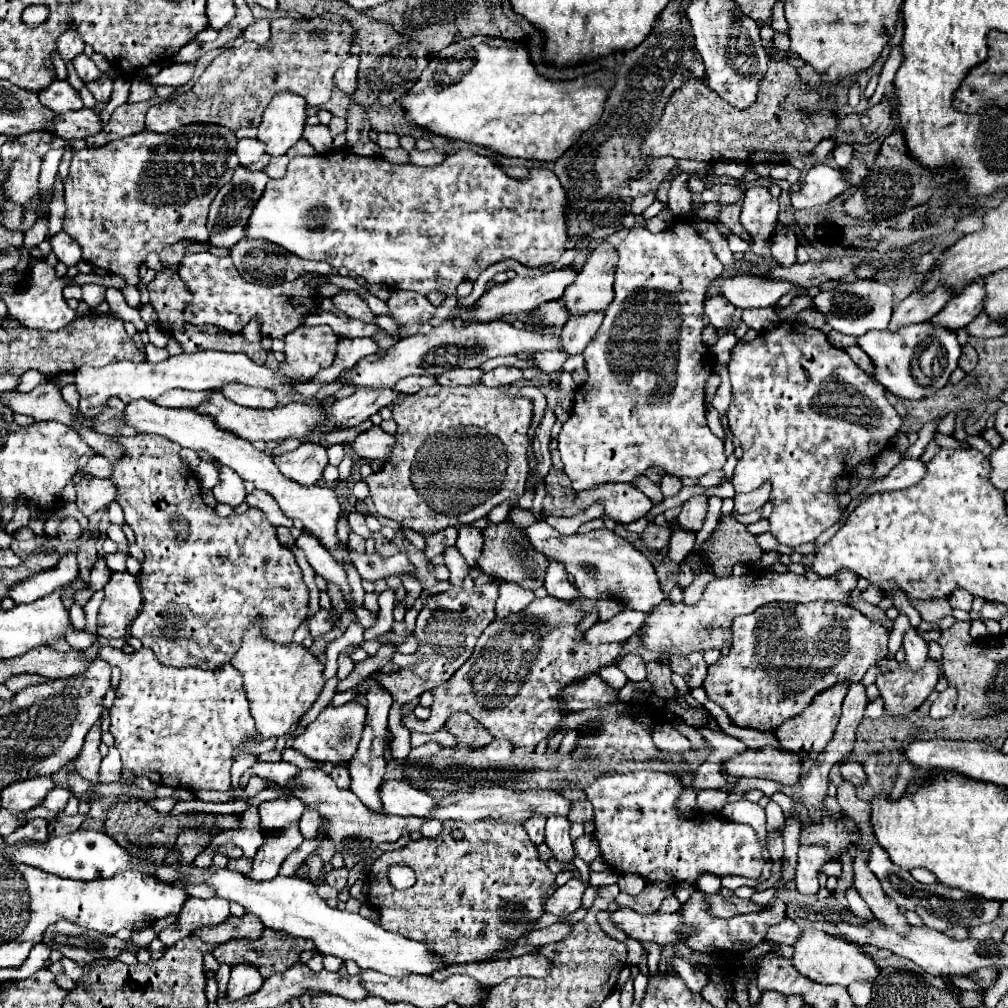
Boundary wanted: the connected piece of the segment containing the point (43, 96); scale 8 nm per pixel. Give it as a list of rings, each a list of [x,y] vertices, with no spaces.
[[[54,80],[46,90],[38,94],[38,98],[48,110],[56,114],[68,110],[80,110],[84,106],[78,92],[66,80]]]

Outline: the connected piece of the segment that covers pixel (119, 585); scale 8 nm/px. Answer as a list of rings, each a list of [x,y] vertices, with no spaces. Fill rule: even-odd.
[[[114,572],[104,588],[106,598],[98,612],[98,636],[102,638],[124,638],[132,620],[140,612],[142,592],[138,580],[128,572]]]

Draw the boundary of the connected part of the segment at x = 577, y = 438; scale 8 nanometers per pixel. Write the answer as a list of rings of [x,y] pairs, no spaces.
[[[688,218],[678,220],[672,228],[652,234],[646,228],[630,228],[628,236],[624,238],[624,242],[616,248],[618,250],[618,264],[616,264],[616,280],[614,280],[614,302],[608,306],[606,314],[604,314],[604,322],[598,328],[594,340],[588,344],[588,348],[584,350],[584,360],[586,360],[586,370],[588,370],[588,380],[576,390],[574,396],[574,408],[572,414],[568,418],[568,422],[562,424],[562,430],[558,434],[558,450],[564,462],[564,472],[568,474],[572,488],[574,490],[584,490],[584,488],[592,488],[596,484],[602,482],[634,482],[636,478],[644,476],[646,470],[650,468],[662,468],[666,474],[678,476],[678,478],[700,478],[712,470],[720,470],[724,466],[724,442],[720,438],[716,438],[708,424],[706,424],[706,406],[704,406],[704,384],[708,380],[708,376],[714,370],[714,360],[710,350],[704,346],[702,342],[702,330],[704,330],[704,322],[702,322],[702,308],[704,308],[704,294],[708,290],[708,286],[712,282],[716,282],[722,272],[724,266],[722,262],[714,256],[710,242],[706,242],[696,228],[692,226],[692,222]]]

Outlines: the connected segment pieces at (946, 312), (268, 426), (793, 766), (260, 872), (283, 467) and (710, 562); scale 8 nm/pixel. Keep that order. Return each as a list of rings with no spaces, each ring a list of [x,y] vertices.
[[[982,280],[976,284],[970,284],[960,296],[952,298],[948,306],[944,306],[936,316],[932,316],[930,324],[934,328],[948,328],[952,332],[960,330],[962,326],[970,324],[984,306],[984,284]]]
[[[210,390],[208,400],[198,404],[192,410],[196,410],[198,414],[210,416],[220,430],[232,432],[232,434],[236,434],[248,442],[256,442],[256,440],[264,440],[264,442],[276,442],[278,440],[278,442],[282,442],[286,438],[302,438],[302,436],[310,434],[312,428],[324,420],[322,408],[312,408],[310,404],[286,404],[286,406],[278,406],[272,410],[252,410],[252,408],[238,406],[236,402],[224,398],[216,390]]]
[[[764,746],[760,750],[746,750],[726,760],[724,770],[736,778],[752,776],[774,780],[782,786],[792,786],[798,784],[802,776],[802,762],[804,762],[802,756],[784,752],[774,746]]]
[[[290,826],[290,828],[282,830],[282,834],[278,838],[276,836],[266,838],[252,862],[252,870],[250,870],[248,878],[262,880],[262,882],[276,878],[284,858],[290,852],[294,852],[302,842],[304,842],[304,838],[302,838],[302,832],[298,826]]]
[[[304,442],[296,450],[276,456],[274,462],[286,478],[302,486],[314,486],[322,478],[322,472],[328,464],[328,456],[326,448]]]
[[[726,516],[726,518],[716,526],[716,530],[712,532],[712,540],[710,540],[710,542],[704,542],[702,548],[700,548],[696,554],[692,554],[686,564],[680,566],[678,584],[684,586],[684,588],[690,586],[692,580],[694,580],[694,576],[696,576],[702,568],[714,570],[714,574],[716,574],[718,578],[720,578],[720,576],[728,576],[728,574],[732,572],[732,566],[734,566],[736,562],[748,564],[748,562],[760,560],[760,556],[762,556],[762,550],[760,550],[760,546],[754,542],[754,536],[746,532],[746,526],[740,524],[740,522],[736,522],[732,516]]]

